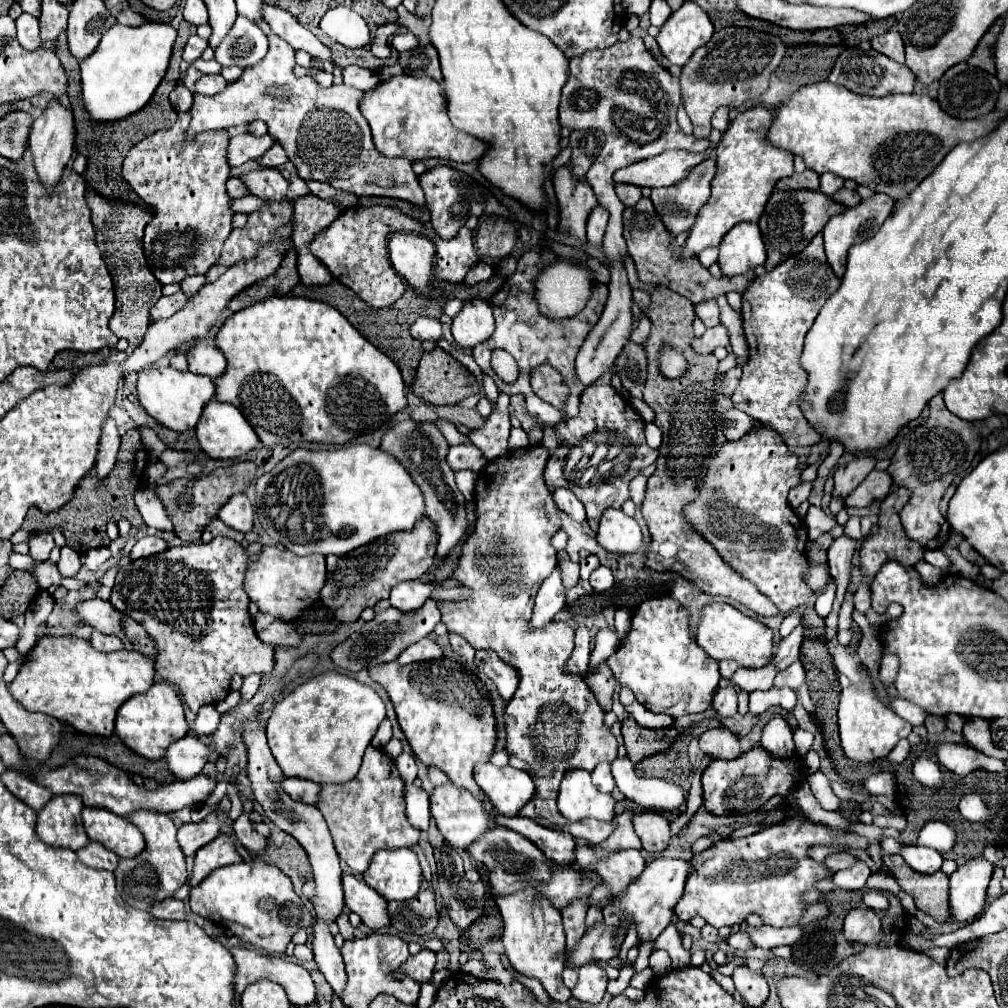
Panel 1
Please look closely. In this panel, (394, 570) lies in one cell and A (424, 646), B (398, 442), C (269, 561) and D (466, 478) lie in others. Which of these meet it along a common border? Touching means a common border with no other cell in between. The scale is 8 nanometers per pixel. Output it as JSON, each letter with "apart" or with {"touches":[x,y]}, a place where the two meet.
{"A":"apart","B":{"touches":[436,536]},"C":{"touches":[324,580]},"D":"apart"}

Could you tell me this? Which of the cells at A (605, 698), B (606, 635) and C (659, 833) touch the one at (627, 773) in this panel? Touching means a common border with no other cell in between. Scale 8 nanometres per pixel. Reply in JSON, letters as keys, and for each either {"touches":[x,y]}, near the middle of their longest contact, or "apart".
{"A":"apart","B":"apart","C":{"touches":[651,810]}}

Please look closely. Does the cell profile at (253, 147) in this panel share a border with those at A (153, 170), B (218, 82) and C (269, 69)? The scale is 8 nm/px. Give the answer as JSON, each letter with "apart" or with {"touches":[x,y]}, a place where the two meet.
{"A":{"touches":[226,153]},"B":"apart","C":{"touches":[273,136]}}

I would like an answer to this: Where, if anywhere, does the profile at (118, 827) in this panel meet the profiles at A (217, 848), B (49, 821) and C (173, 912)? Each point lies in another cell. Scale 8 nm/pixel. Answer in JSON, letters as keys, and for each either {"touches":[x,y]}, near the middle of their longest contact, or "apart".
{"A":"apart","B":{"touches":[83,825]},"C":"apart"}

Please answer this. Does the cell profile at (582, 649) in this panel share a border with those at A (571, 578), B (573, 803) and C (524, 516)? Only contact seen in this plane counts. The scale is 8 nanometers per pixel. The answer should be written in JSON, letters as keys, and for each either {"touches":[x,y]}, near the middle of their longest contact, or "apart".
{"A":"apart","B":"apart","C":{"touches":[570,658]}}

